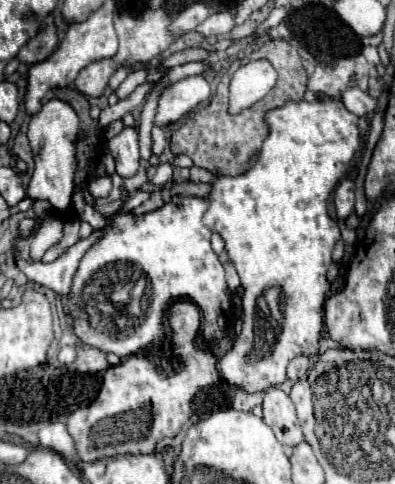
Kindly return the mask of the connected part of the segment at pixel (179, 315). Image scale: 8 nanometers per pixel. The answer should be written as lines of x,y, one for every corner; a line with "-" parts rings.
178,300
168,310
172,330
172,352
176,352
178,368
166,372
144,354
130,356
118,366
104,372
102,388
96,400
70,414
68,432
80,450
82,462
96,462
120,454
154,454
162,438
174,438
192,414
192,400
202,390
218,382
214,368
216,356
196,346
200,332
200,310
188,300

